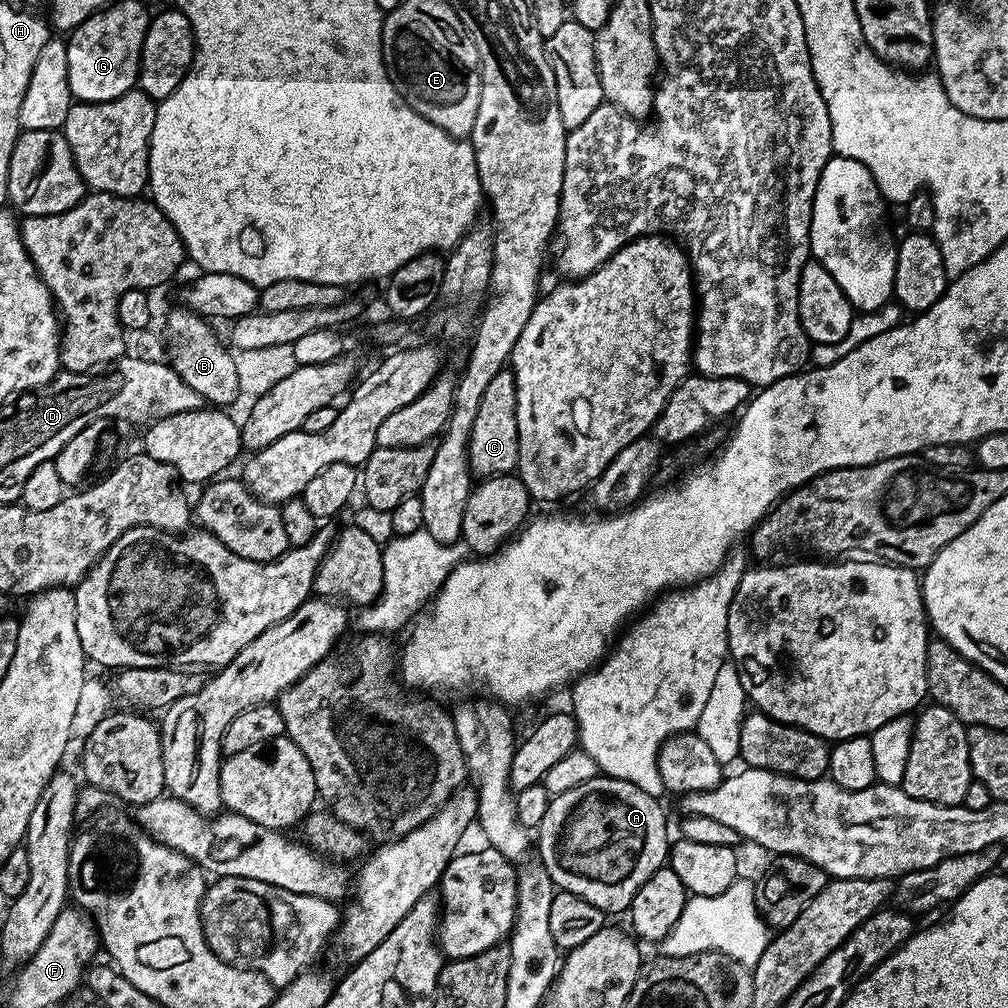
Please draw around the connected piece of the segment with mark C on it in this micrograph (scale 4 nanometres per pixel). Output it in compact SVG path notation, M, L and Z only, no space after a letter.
M510 370L494 374L482 393L478 415L474 418L472 433L468 436L468 465L476 478L506 476L517 471L518 418L516 417L516 375Z

